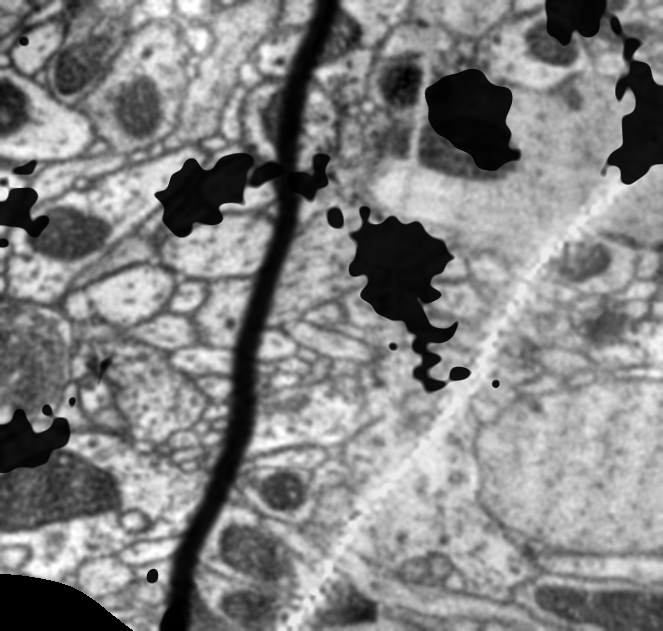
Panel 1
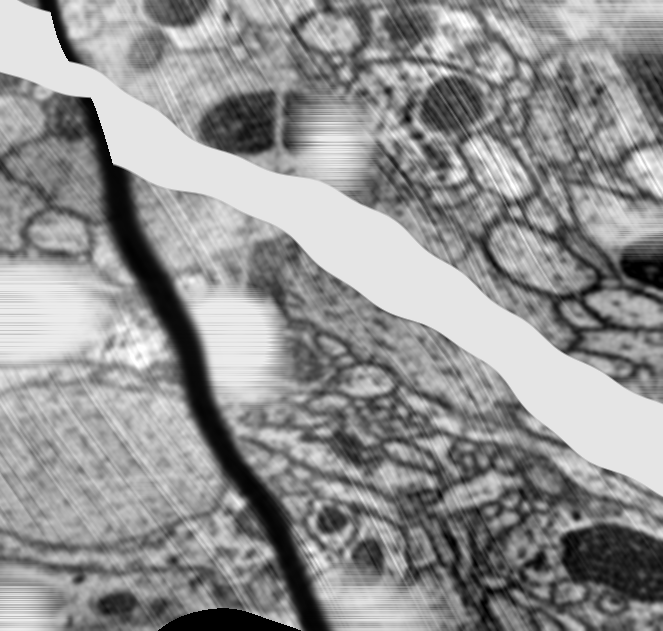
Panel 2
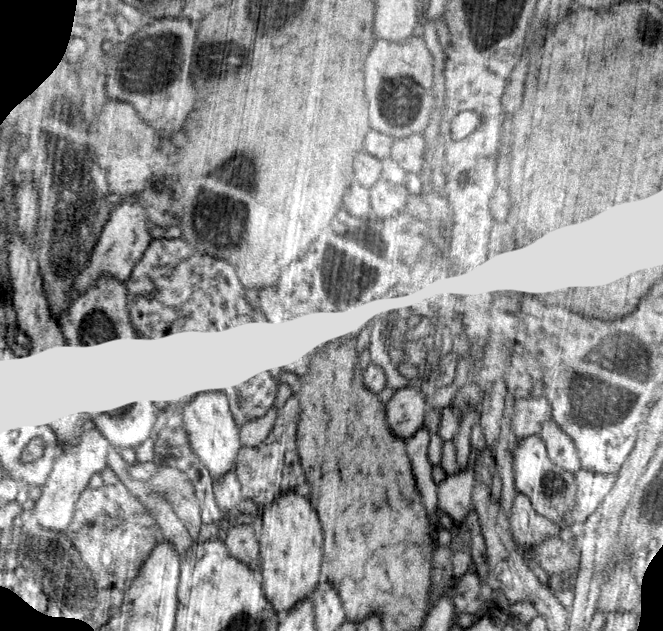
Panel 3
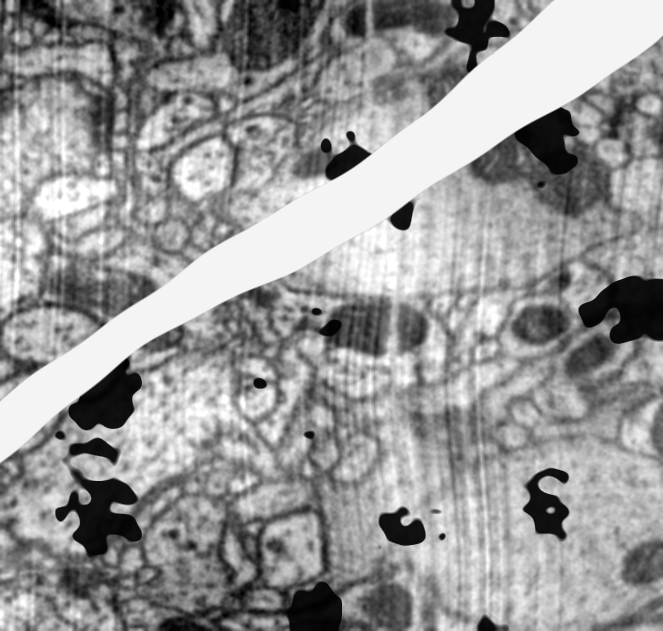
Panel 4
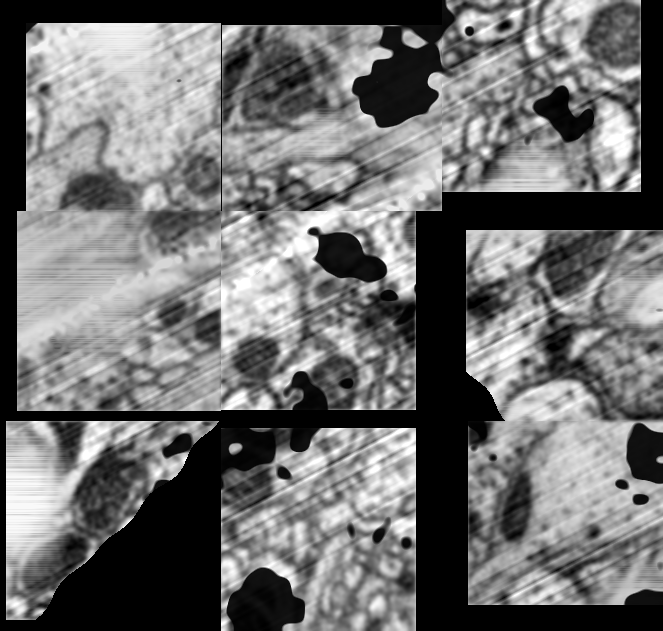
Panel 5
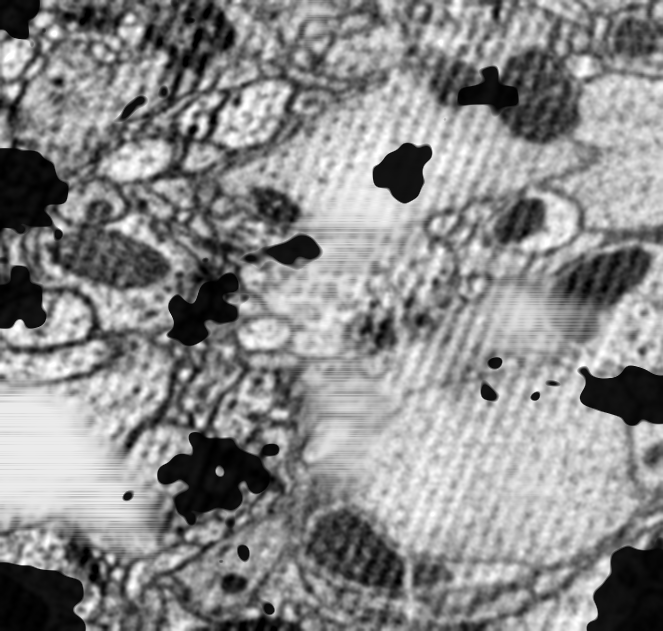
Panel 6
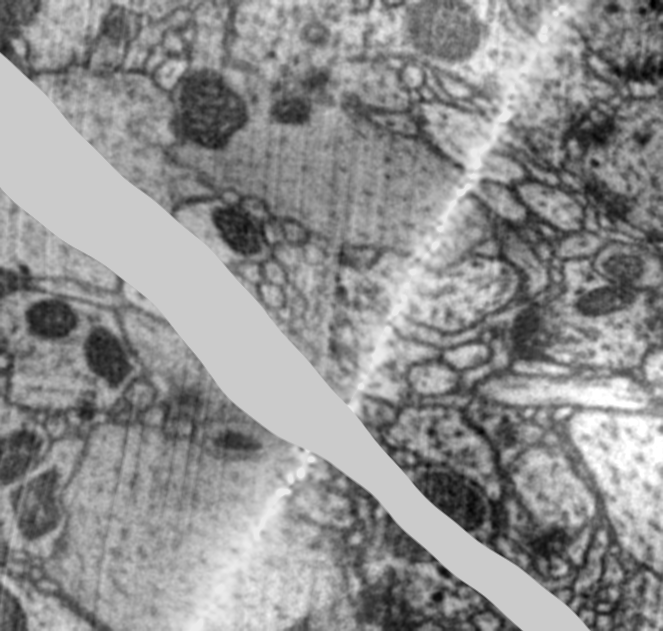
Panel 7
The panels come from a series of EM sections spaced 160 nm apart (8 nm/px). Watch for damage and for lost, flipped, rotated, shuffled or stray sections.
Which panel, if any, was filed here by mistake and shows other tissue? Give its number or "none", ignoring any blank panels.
none

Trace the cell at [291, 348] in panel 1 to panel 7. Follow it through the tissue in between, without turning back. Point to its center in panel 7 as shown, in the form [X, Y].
[434, 378]

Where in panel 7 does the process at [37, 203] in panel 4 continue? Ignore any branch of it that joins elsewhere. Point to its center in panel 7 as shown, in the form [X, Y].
[556, 207]

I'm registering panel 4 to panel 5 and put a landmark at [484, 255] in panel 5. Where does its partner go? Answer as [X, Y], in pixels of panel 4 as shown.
[9, 353]

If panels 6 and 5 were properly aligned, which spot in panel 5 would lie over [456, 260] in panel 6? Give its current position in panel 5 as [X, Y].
[128, 363]

